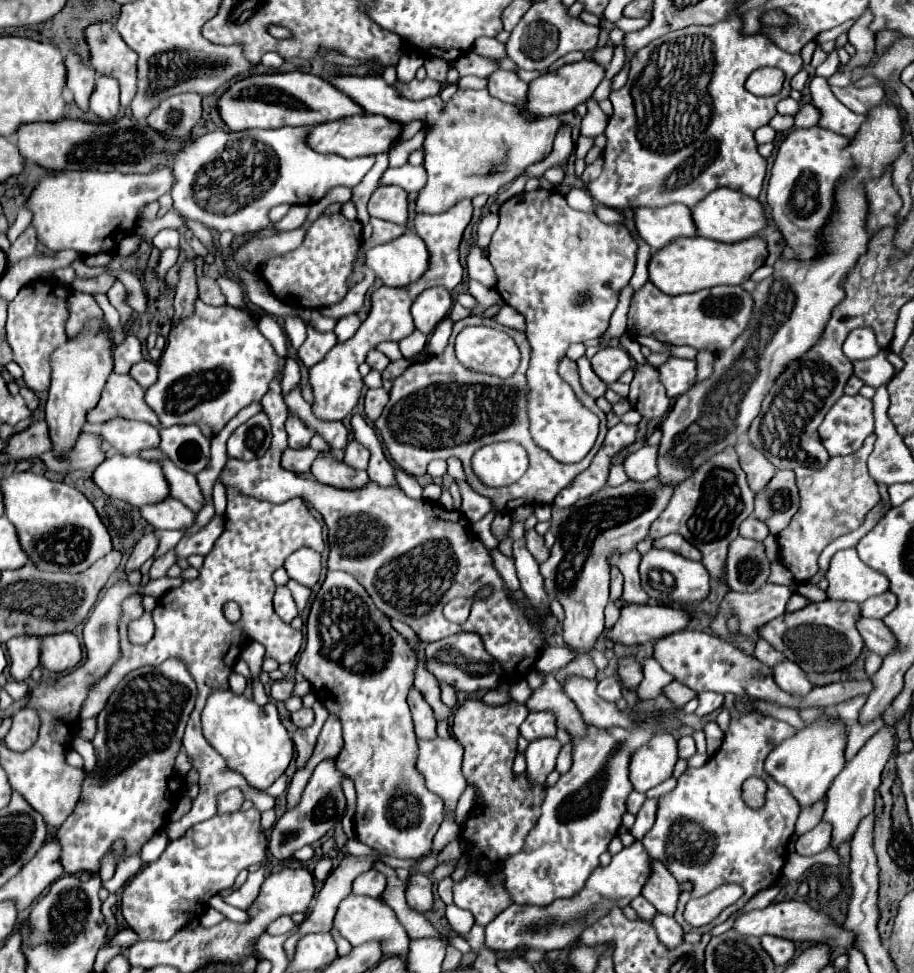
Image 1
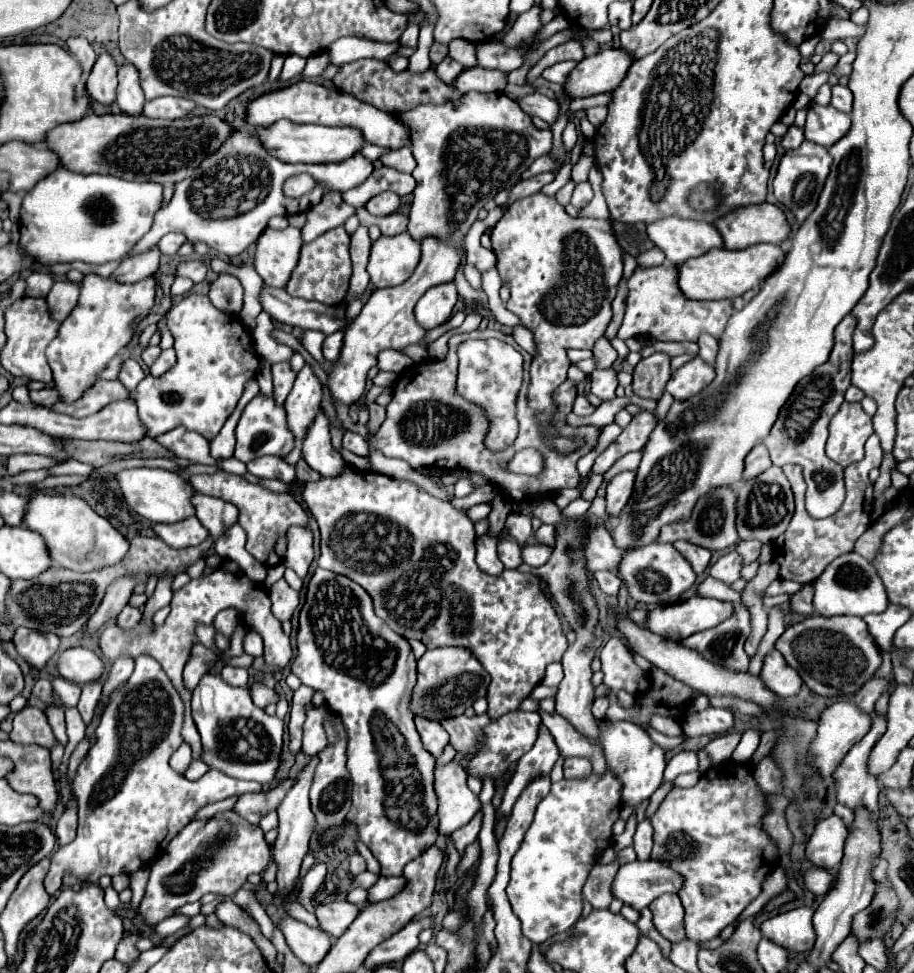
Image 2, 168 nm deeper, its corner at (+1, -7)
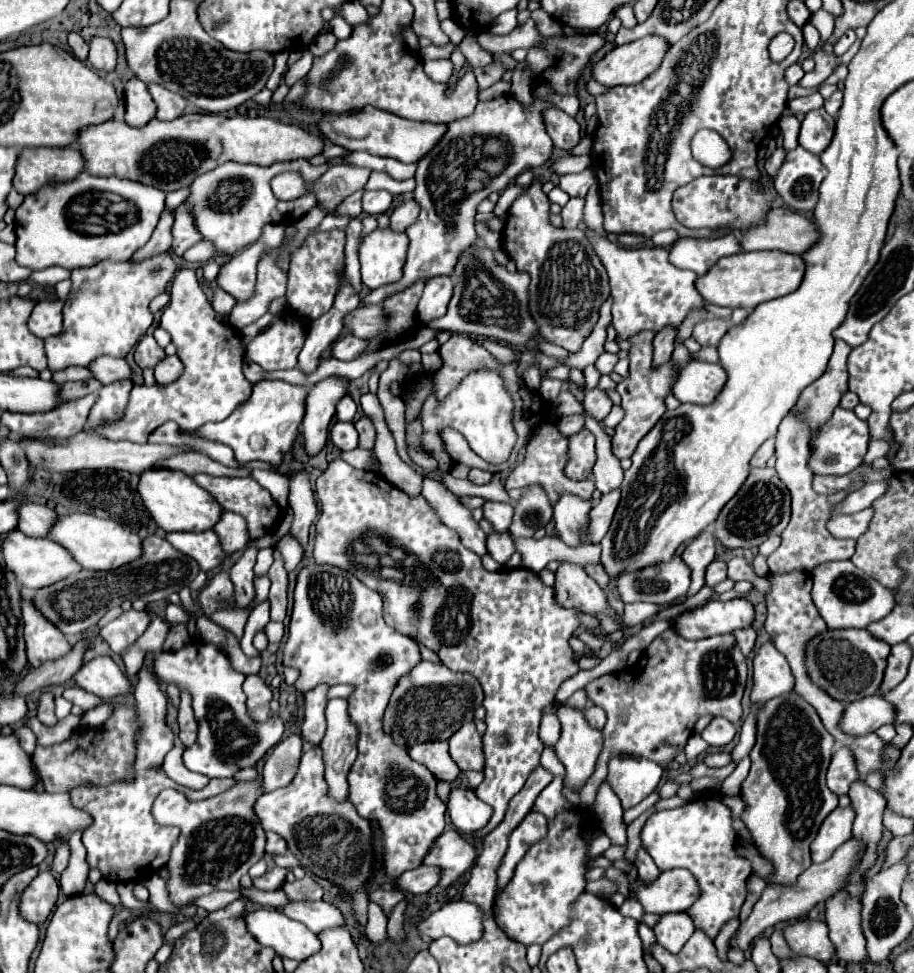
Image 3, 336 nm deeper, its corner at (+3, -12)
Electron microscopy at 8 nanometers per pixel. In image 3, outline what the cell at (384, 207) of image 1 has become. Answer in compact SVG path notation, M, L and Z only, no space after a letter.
M368 190L362 196L362 210L372 216L380 216L380 214L388 212L390 204L392 204L392 194L386 190L376 190L376 192Z

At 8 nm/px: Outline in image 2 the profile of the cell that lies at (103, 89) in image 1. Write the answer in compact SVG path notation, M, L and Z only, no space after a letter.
M102 53L88 77L86 93L100 107L110 107L118 97L116 71L118 71L118 65L114 63L114 59L108 53Z

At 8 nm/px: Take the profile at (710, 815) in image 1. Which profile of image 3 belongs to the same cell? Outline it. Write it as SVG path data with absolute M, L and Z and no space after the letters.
M704 792L682 808L652 814L640 832L640 840L660 870L686 868L698 880L702 896L686 910L696 928L704 930L710 938L716 938L720 928L740 914L740 906L746 900L746 880L752 874L752 868L746 858L740 858L734 852L736 832L732 828L730 808L720 804L714 794Z

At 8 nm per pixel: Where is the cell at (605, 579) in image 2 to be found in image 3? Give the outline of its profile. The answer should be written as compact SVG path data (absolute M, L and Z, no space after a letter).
M588 564L588 568L584 568L584 570L586 570L586 574L588 574L590 578L594 578L600 586L606 586L606 584L610 582L608 574L604 572L604 568L602 568L600 564Z

